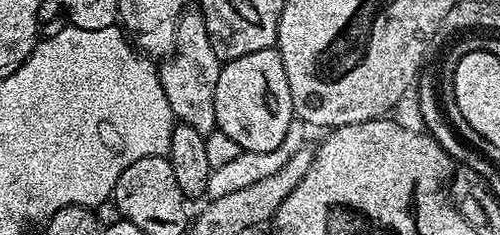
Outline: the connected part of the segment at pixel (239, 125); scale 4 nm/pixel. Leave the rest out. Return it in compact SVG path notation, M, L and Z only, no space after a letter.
M274 47L248 53L244 57L223 62L220 81L216 81L217 130L223 131L242 151L270 151L276 149L288 132L289 122L296 118L292 105L292 93L288 93L288 77L284 73L284 61Z

